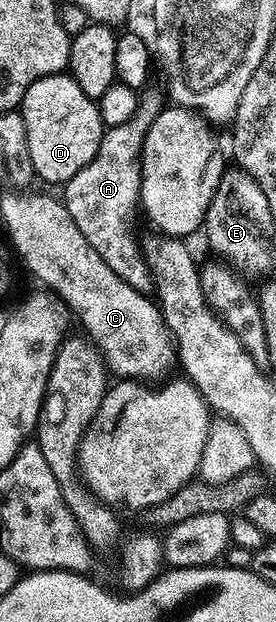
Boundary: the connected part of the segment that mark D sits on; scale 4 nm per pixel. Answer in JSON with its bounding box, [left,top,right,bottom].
[19,74,106,184]

